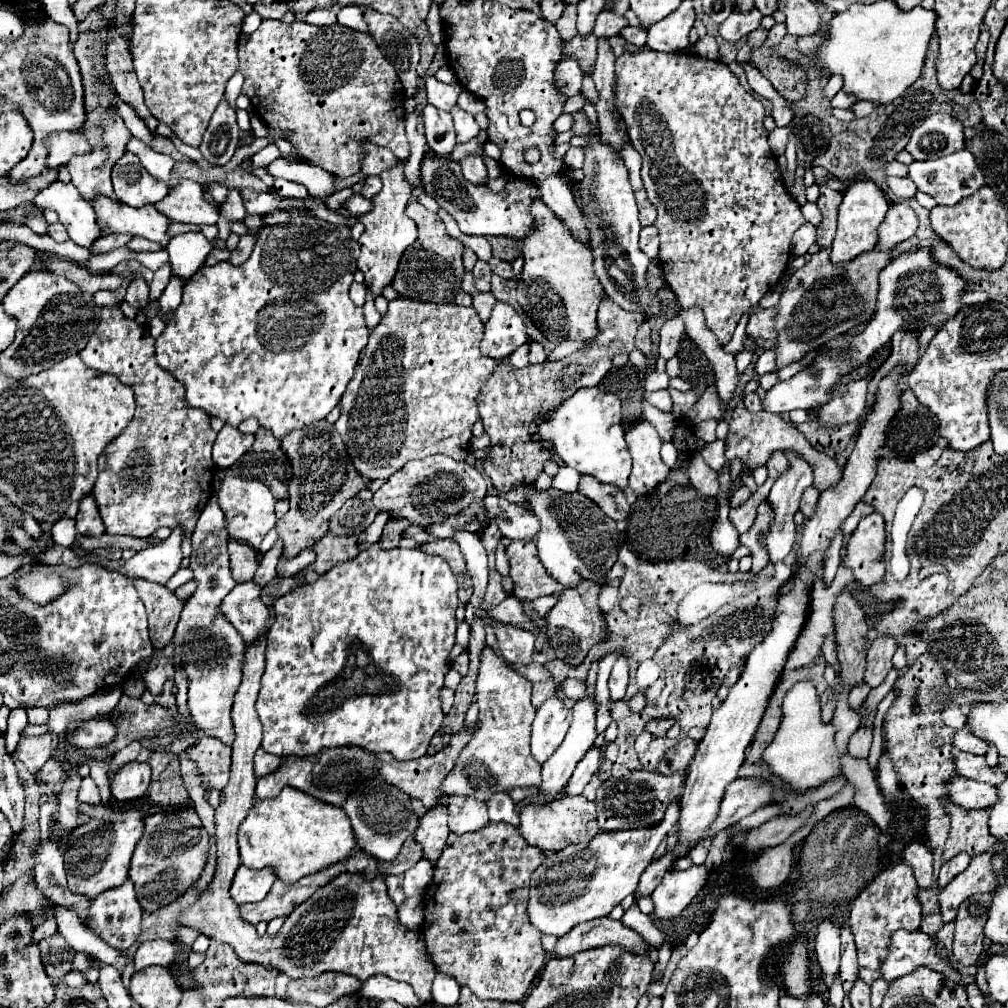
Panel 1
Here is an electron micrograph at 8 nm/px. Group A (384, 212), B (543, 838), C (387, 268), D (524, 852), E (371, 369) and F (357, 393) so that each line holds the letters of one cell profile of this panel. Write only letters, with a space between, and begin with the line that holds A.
A C
B
D
E F

